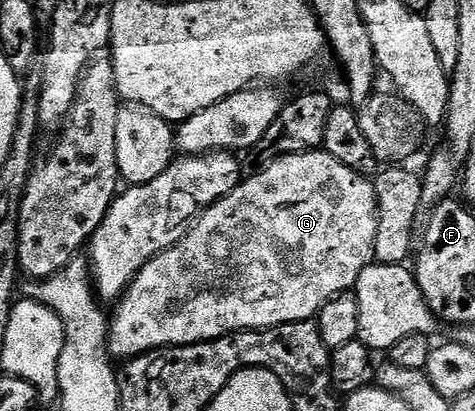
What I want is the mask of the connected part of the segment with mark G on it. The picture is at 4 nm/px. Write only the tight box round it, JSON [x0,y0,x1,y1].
[107,149,377,360]

